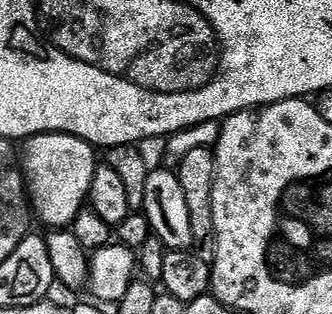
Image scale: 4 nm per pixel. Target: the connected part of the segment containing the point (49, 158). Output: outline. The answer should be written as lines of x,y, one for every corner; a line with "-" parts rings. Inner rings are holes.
36,134
22,146
24,185
32,213
48,228
68,228
85,209
98,165
97,151
73,134
-
24,146
24,150
23,150

